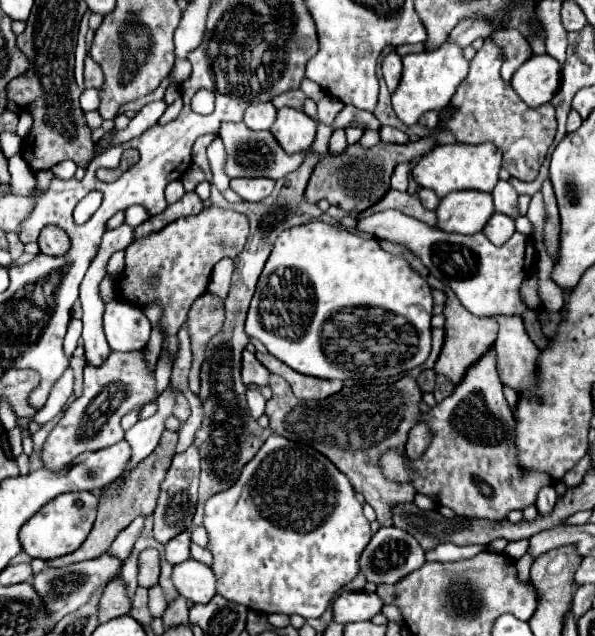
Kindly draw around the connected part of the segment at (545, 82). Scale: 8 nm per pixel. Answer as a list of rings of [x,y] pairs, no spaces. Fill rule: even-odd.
[[[533,54],[515,74],[513,74],[513,90],[519,98],[531,106],[543,106],[551,102],[561,82],[561,66],[549,54]]]

